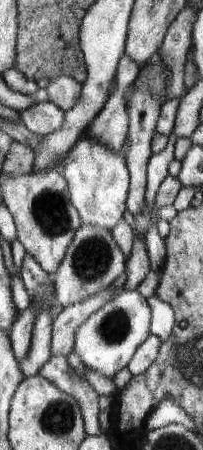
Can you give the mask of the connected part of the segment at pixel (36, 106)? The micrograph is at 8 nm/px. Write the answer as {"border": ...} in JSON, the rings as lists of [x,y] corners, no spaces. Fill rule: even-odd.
{"border":[[[52,101],[36,102],[18,113],[30,131],[43,136],[58,131],[65,120],[65,111]]]}

